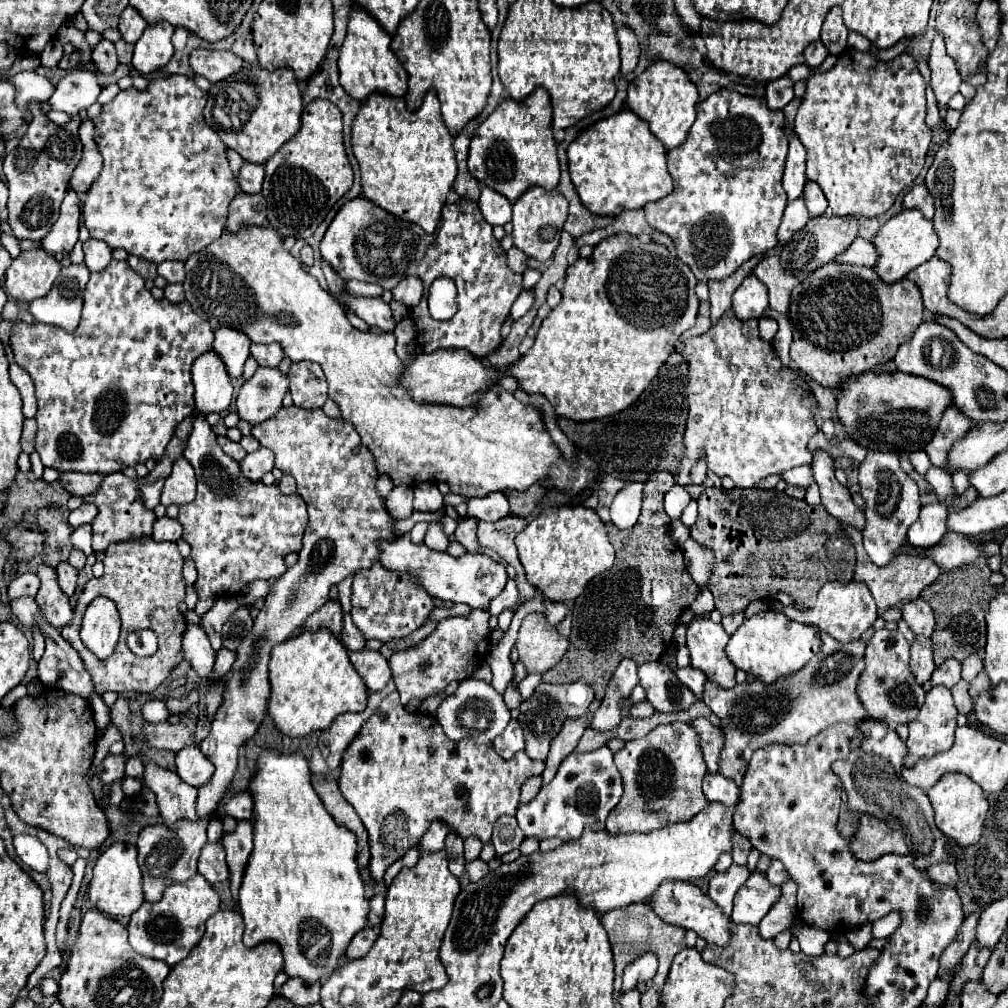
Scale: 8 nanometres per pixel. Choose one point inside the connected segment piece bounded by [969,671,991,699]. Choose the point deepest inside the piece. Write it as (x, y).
(981, 682)

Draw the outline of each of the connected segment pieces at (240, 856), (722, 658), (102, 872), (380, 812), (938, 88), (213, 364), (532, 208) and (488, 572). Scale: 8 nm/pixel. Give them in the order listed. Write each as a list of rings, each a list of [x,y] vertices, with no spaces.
[[[239,821],[237,829],[231,835],[223,837],[223,847],[227,851],[227,863],[231,869],[231,895],[233,895],[233,903],[235,909],[239,909],[239,887],[241,887],[241,879],[243,879],[243,871],[247,865],[247,859],[251,855],[253,849],[253,827],[249,821]]]
[[[707,617],[689,623],[687,647],[691,651],[691,665],[703,671],[709,681],[729,689],[735,685],[735,665],[725,655],[727,641],[725,629]]]
[[[113,843],[107,847],[93,867],[93,879],[89,883],[89,899],[97,911],[111,917],[129,917],[143,903],[141,871],[137,865],[137,849],[129,843]]]
[[[395,691],[381,701],[377,711],[365,721],[357,737],[343,753],[339,789],[343,797],[355,807],[369,833],[369,871],[375,881],[383,881],[385,869],[393,861],[401,859],[411,847],[415,847],[435,819],[447,823],[449,827],[455,827],[463,839],[475,835],[483,843],[487,843],[489,833],[493,831],[493,821],[497,821],[499,815],[515,815],[519,807],[521,785],[529,777],[543,773],[545,769],[543,761],[533,761],[525,751],[505,761],[495,753],[493,745],[481,747],[473,741],[455,743],[447,735],[443,735],[441,725],[433,719],[435,717],[427,713],[423,713],[421,719],[419,713],[405,711],[399,701],[399,693]]]
[[[937,31],[929,55],[929,69],[931,69],[931,87],[935,91],[937,103],[947,103],[961,85],[961,75],[953,57],[947,55],[943,33]]]
[[[213,351],[195,359],[191,377],[195,381],[195,403],[199,413],[223,413],[229,407],[233,385],[225,373],[225,365],[221,365],[221,359]]]
[[[529,189],[529,193],[525,193],[525,197],[519,197],[513,203],[513,219],[511,219],[513,245],[519,251],[523,251],[527,257],[533,257],[537,261],[547,261],[559,245],[565,217],[567,217],[565,197],[561,197],[555,191],[545,193],[545,189]]]
[[[409,533],[399,535],[395,541],[381,541],[379,543],[379,563],[389,571],[403,571],[411,579],[417,581],[431,597],[441,601],[465,603],[469,607],[487,609],[489,603],[503,591],[507,583],[505,567],[493,561],[489,555],[483,553],[465,553],[461,557],[451,557],[449,553],[433,551],[425,543],[413,543]]]

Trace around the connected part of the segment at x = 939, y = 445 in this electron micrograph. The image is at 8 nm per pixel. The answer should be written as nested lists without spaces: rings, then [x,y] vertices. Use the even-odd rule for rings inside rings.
[[[953,405],[945,409],[933,439],[925,445],[925,453],[929,455],[929,459],[935,467],[947,465],[947,455],[949,455],[953,443],[957,443],[965,437],[967,429],[969,429],[967,425],[969,425],[969,421],[965,421],[965,417],[961,417],[961,413],[957,413],[957,409],[953,409]]]

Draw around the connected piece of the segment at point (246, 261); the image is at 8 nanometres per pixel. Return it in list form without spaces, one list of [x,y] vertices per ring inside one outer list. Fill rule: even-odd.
[[[269,227],[245,229],[245,233],[235,235],[223,233],[217,241],[207,245],[205,251],[195,253],[185,261],[185,273],[187,279],[183,287],[187,301],[193,311],[211,325],[211,329],[223,325],[239,329],[253,343],[279,343],[291,361],[307,359],[323,367],[329,383],[329,397],[339,405],[341,417],[357,427],[361,445],[365,445],[375,457],[377,473],[389,475],[395,485],[441,481],[449,485],[451,493],[471,499],[485,497],[493,491],[527,491],[533,483],[547,479],[545,485],[549,489],[577,495],[601,475],[599,465],[583,449],[577,453],[577,463],[565,459],[547,433],[541,411],[523,405],[501,385],[493,385],[473,407],[415,401],[401,385],[405,363],[401,363],[395,353],[395,335],[353,329],[343,305],[321,289],[313,275],[303,271],[301,261],[283,249],[281,237]]]

